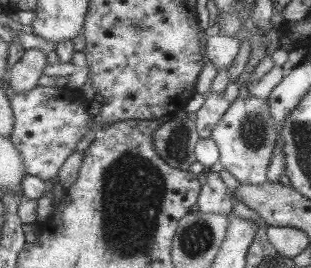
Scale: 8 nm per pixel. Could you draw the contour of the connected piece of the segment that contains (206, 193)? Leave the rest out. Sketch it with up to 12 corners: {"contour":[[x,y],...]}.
{"contour":[[205,170],[201,213],[229,215],[232,200],[218,172]]}

